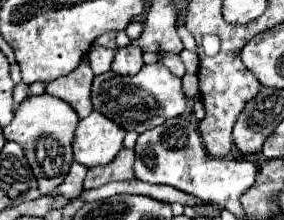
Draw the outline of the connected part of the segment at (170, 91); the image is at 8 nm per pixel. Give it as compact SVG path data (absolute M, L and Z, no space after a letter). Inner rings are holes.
M159 62L143 66L135 76L121 76L111 70L95 76L91 88L91 102L93 102L93 110L105 114L127 132L135 130L139 134L163 124L173 116L183 114L187 108L187 98L181 92L181 78L173 76Z

